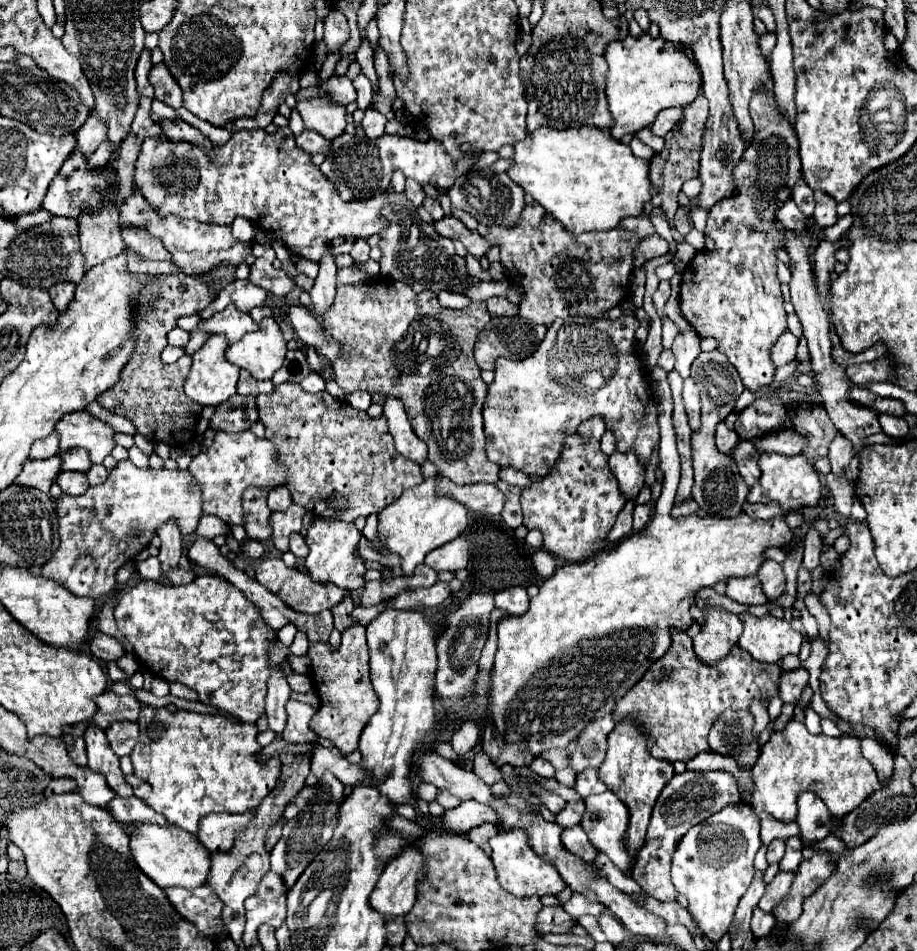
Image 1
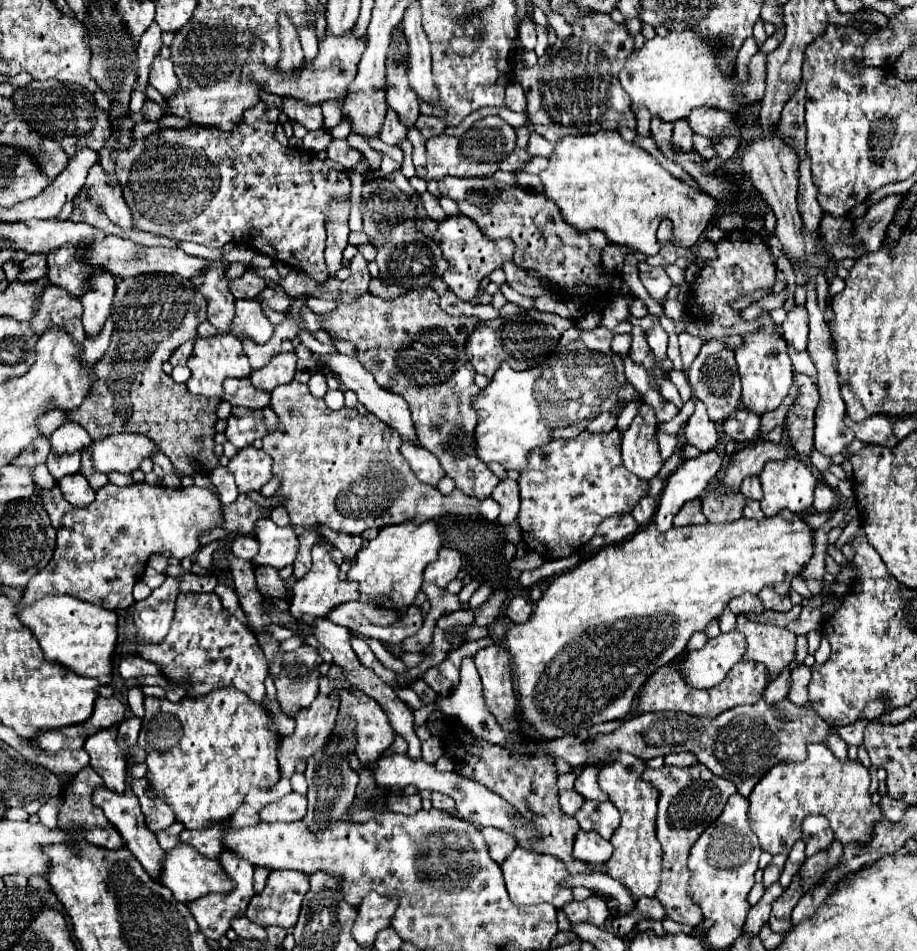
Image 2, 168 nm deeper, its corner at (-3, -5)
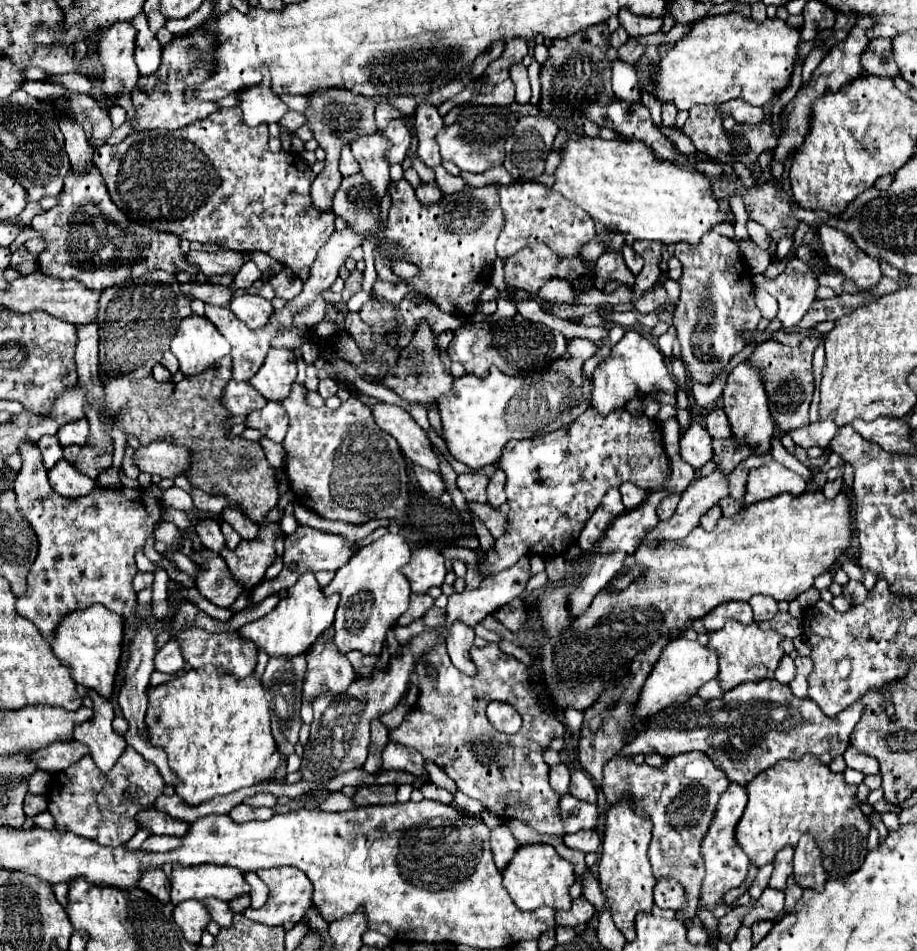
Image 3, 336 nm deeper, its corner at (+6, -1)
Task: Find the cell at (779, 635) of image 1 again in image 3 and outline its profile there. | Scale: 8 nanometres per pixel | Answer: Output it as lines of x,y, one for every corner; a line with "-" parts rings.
729,620
709,640
709,648
715,648
719,652
719,682
723,690
731,690
741,682
759,682
763,678
773,678
779,660
785,656
779,644
781,636
775,630
761,630
755,622
741,624
737,620

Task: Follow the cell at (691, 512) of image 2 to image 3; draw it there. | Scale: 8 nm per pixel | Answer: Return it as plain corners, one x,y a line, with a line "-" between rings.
669,494
669,496
659,504
659,508
657,508
659,520
669,520
669,518
673,516
673,510
677,508
679,498
681,498
681,496
677,496
677,494

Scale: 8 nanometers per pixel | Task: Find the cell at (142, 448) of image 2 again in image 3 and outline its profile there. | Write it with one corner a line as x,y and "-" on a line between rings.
161,440
149,442
147,446
137,446
133,462
137,462
137,468
141,472
159,474
161,478
173,478
189,466
189,454
185,448

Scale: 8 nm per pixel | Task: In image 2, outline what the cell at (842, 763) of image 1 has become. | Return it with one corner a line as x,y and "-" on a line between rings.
810,744
808,758
804,762
782,762
782,764
774,766
774,770
770,770
770,774
766,774
766,778
762,778
762,782
758,782
758,786
752,790
752,794
748,796
750,826
752,826
754,834
758,836
760,848
770,854
788,854
792,850
794,842
802,838
802,820
808,814
826,816
830,820
834,838
838,842
868,844
874,836
874,824
884,818
880,812
880,806
872,804
868,786
870,786
870,774
860,762
854,762
854,760
840,762
824,744

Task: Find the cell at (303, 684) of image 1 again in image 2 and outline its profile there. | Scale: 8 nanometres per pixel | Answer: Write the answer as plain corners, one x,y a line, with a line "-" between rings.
308,644
284,654
282,670
276,678
276,698
286,716
294,718
318,696
318,666
322,662
318,650

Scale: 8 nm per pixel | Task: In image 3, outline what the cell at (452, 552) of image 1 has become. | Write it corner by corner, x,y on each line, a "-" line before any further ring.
423,544
413,550
411,562
403,566
403,574
411,582
415,594
425,594
431,586
443,586
445,580
445,558
439,548

